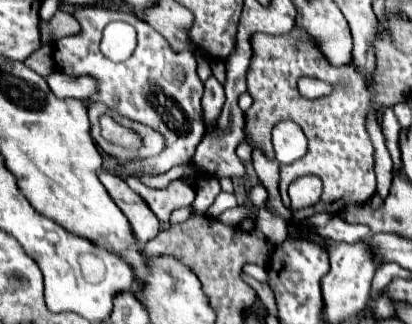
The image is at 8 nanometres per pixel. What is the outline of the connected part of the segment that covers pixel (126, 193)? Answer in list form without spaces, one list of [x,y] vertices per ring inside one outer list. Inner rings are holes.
[[[102,171],[100,173],[100,181],[102,185],[108,189],[110,197],[114,199],[114,203],[120,207],[120,211],[126,215],[126,219],[130,221],[134,239],[144,245],[146,241],[154,239],[154,235],[158,235],[160,231],[160,221],[158,217],[150,211],[150,207],[146,207],[146,203],[142,203],[142,197],[136,195],[126,181],[122,181],[118,177],[118,173],[114,171]]]

